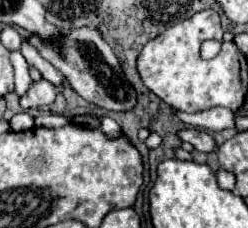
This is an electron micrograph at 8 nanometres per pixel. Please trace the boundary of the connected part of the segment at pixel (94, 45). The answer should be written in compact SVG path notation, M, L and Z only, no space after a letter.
M81 27L77 31L65 33L59 43L43 43L39 37L31 35L29 41L39 49L39 53L51 61L67 79L67 83L79 93L85 101L95 103L107 111L131 111L137 105L135 89L127 83L119 59L115 57L111 45L101 37L95 27Z

